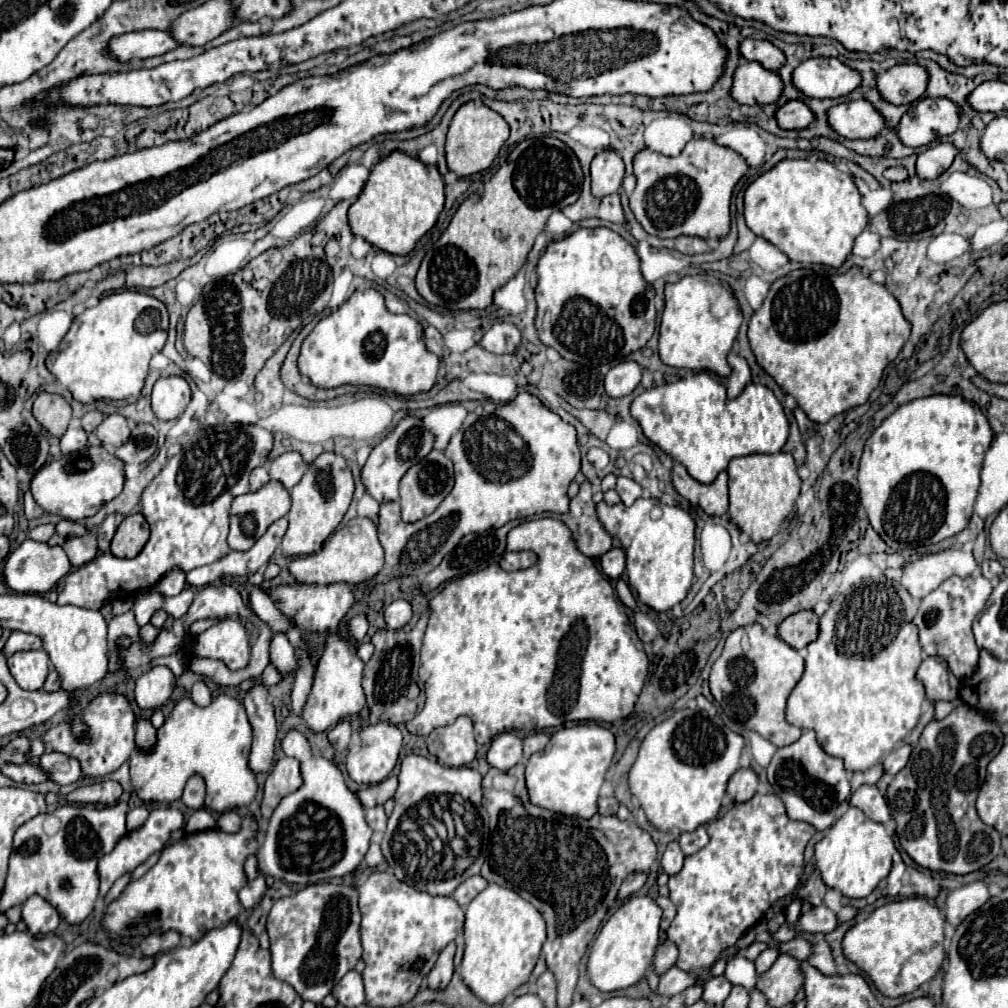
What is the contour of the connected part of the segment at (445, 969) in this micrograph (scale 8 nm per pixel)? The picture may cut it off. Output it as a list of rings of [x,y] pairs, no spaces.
[[[456,941],[448,943],[448,945],[442,949],[442,953],[438,955],[436,965],[434,965],[432,971],[428,973],[428,987],[432,987],[432,989],[444,989],[444,987],[450,983],[452,973],[454,973],[454,965],[452,965],[454,951],[456,951]]]

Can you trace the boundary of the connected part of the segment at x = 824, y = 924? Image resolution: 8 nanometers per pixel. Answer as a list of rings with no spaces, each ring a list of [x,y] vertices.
[[[818,905],[818,907],[810,907],[808,911],[804,911],[796,923],[792,923],[790,927],[800,933],[830,933],[836,929],[836,913],[832,909],[828,909],[826,905]]]

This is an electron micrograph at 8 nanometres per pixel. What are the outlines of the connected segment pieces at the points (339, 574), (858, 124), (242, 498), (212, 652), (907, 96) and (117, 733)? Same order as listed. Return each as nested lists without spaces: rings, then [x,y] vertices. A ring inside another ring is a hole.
[[[354,517],[342,529],[334,531],[318,553],[302,555],[290,561],[288,571],[300,583],[362,583],[372,579],[384,565],[384,551],[376,535],[376,525],[366,517]]]
[[[864,99],[832,107],[828,111],[828,121],[830,127],[846,139],[872,139],[876,133],[884,131],[884,117]]]
[[[268,481],[258,491],[250,491],[250,493],[238,495],[232,501],[232,509],[230,509],[230,533],[228,533],[230,549],[234,549],[234,551],[250,549],[266,533],[266,529],[276,519],[284,517],[288,511],[290,511],[290,493],[278,481]]]
[[[222,619],[198,637],[194,637],[190,651],[194,657],[208,657],[224,661],[228,669],[242,669],[250,657],[248,631],[238,619]]]
[[[918,63],[894,65],[886,73],[878,75],[880,95],[894,105],[918,101],[926,93],[926,87],[928,87],[928,69]]]
[[[102,693],[94,697],[86,709],[80,711],[82,721],[88,725],[88,737],[84,741],[76,741],[70,731],[70,723],[64,719],[58,725],[52,725],[44,733],[44,745],[48,747],[48,753],[58,751],[68,757],[74,757],[80,761],[82,773],[86,777],[100,777],[114,773],[122,763],[128,761],[130,753],[136,749],[134,743],[134,711],[128,703],[128,699],[122,693]]]

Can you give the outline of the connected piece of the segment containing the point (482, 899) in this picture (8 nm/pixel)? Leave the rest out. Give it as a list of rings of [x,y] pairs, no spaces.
[[[488,883],[466,909],[464,939],[466,949],[460,975],[476,997],[488,1005],[496,1005],[528,981],[546,939],[546,923],[544,917],[516,891]]]

